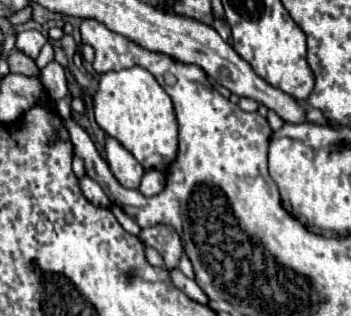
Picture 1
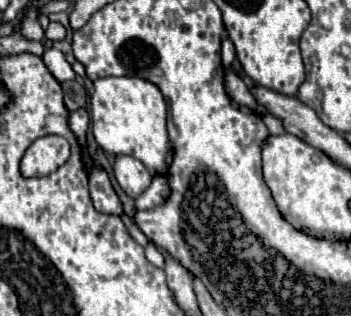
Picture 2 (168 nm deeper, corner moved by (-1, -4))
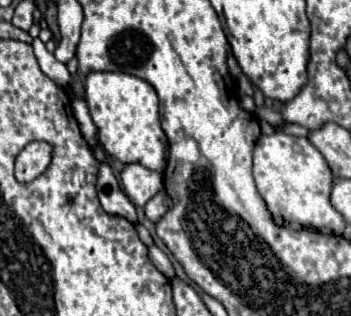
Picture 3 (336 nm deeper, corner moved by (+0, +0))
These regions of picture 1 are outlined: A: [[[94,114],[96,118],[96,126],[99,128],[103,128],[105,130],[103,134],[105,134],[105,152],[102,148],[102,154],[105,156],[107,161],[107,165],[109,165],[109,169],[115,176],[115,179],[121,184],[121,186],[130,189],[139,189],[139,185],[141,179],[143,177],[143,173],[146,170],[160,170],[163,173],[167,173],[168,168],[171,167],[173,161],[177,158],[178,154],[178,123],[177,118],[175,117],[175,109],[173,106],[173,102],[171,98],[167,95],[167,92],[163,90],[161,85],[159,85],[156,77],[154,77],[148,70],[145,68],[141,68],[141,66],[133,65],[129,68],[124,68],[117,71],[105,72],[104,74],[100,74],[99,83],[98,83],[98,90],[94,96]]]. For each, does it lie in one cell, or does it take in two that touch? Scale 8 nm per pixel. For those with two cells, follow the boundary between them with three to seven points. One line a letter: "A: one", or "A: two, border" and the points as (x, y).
A: two, border (105, 135), (108, 134), (114, 137), (145, 170)

